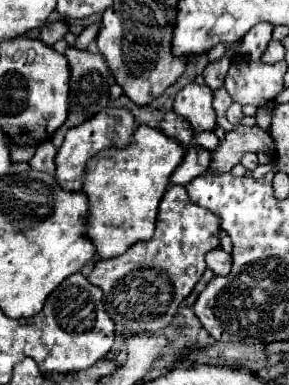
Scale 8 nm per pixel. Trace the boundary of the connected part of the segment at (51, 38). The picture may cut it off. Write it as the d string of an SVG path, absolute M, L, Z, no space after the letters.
M48 21L44 27L42 27L42 33L40 33L40 39L46 43L46 45L54 45L58 39L62 39L64 35L68 33L68 23L66 21Z

